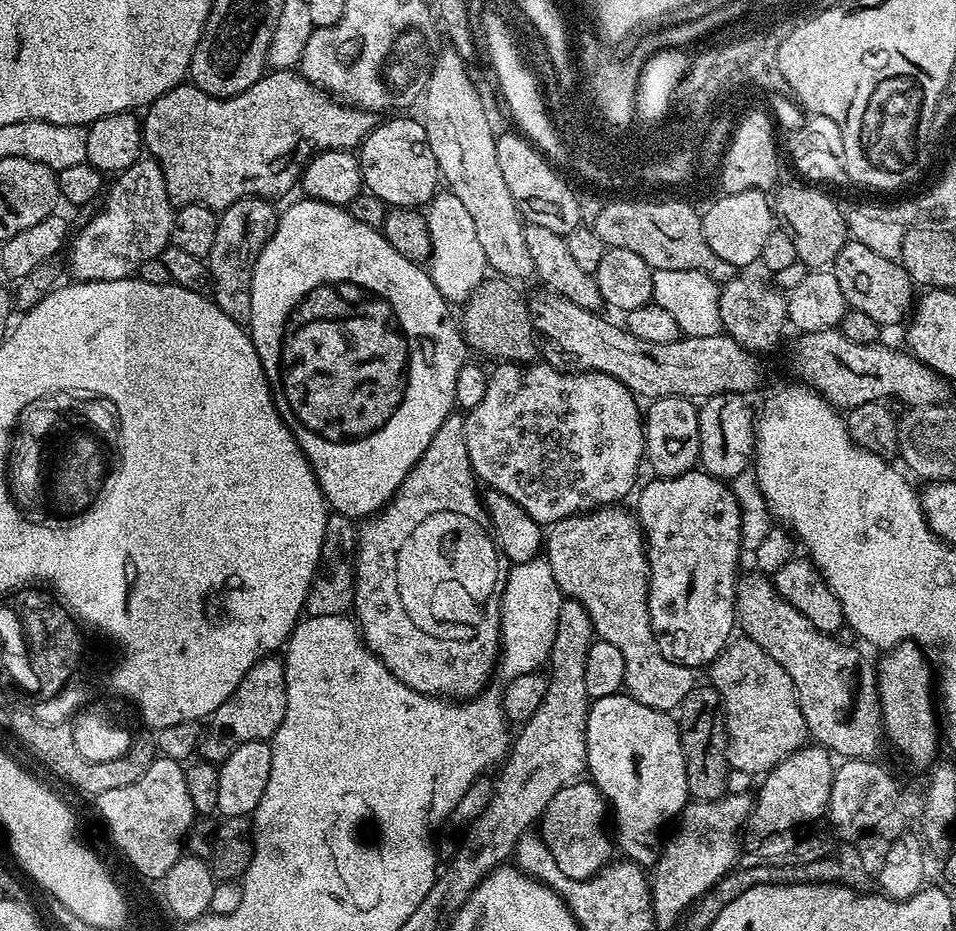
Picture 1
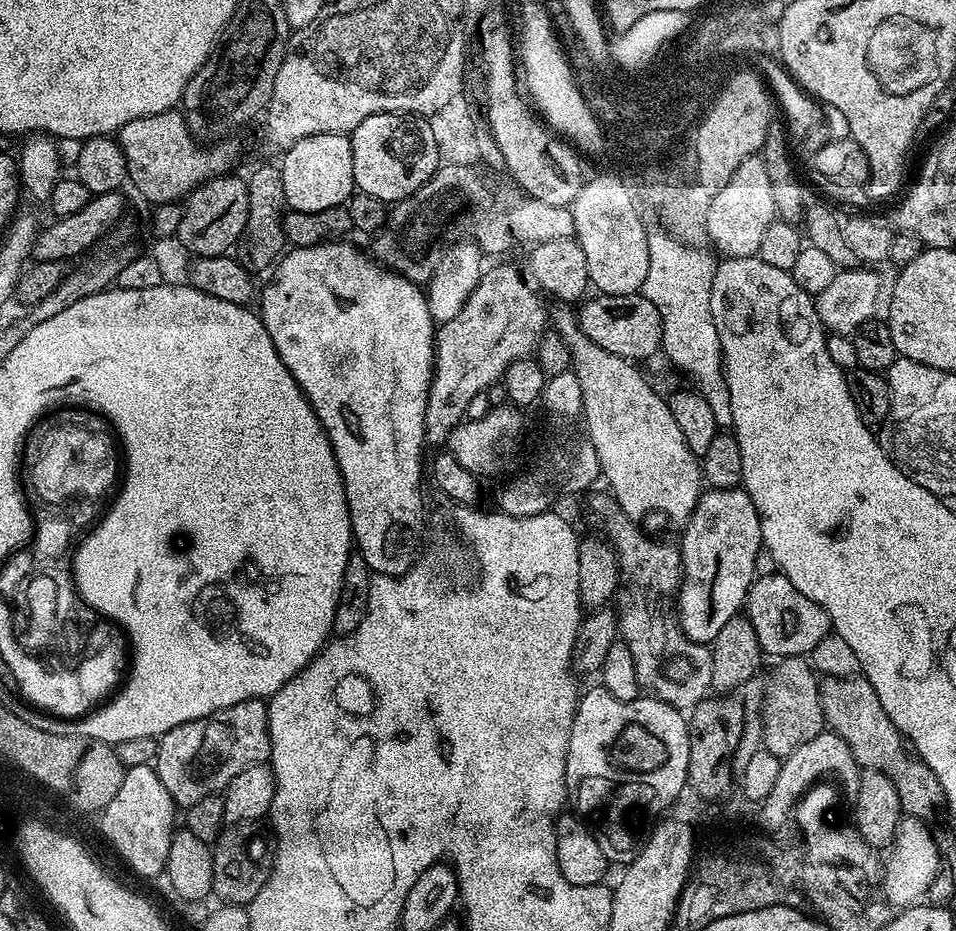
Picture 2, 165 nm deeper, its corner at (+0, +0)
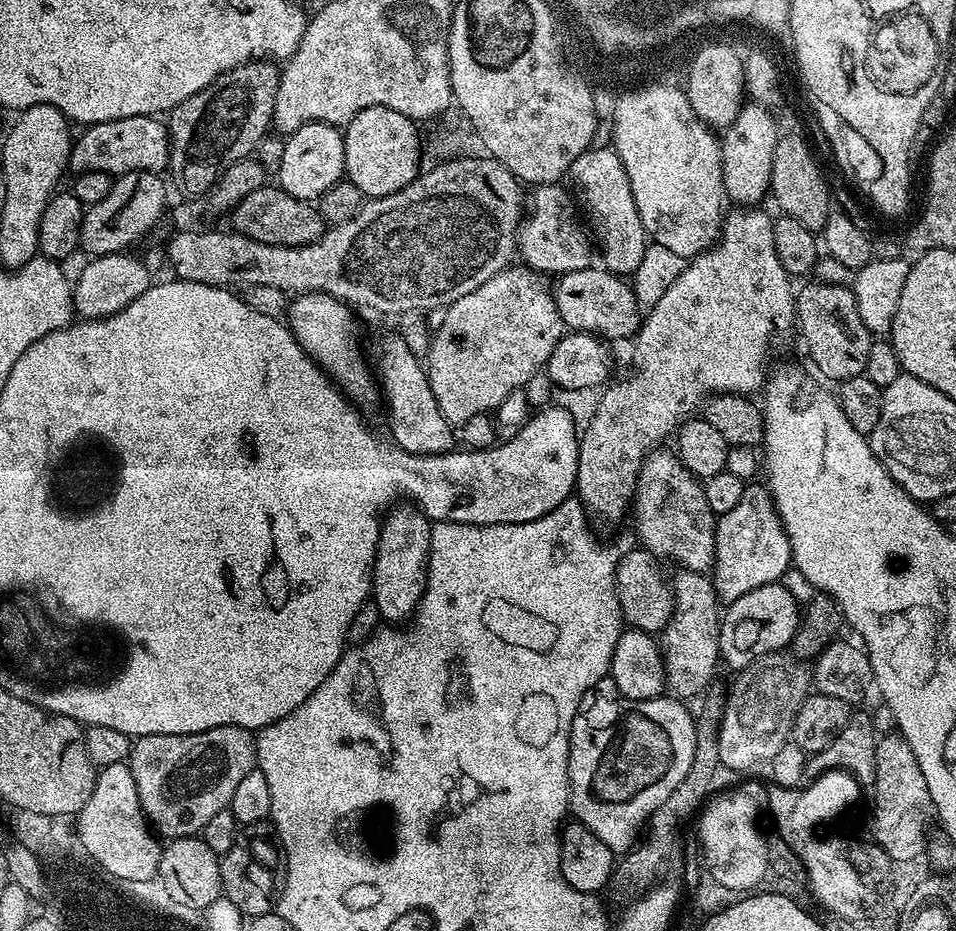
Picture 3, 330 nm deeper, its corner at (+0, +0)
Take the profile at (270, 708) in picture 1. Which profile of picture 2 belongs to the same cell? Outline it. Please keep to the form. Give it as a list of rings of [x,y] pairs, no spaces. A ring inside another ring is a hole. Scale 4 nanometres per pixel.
[[[247,700],[218,710],[215,716],[186,722],[165,732],[156,745],[154,767],[172,801],[186,810],[194,806],[194,802],[202,802],[202,798],[223,793],[242,770],[265,763],[271,755],[267,703]]]

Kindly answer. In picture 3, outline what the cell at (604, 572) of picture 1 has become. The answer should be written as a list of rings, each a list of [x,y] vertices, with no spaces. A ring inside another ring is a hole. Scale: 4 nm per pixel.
[[[677,571],[676,577],[671,577],[672,586],[672,616],[663,632],[659,633],[658,643],[660,653],[664,655],[664,682],[667,691],[673,697],[688,702],[691,696],[700,696],[708,688],[708,683],[716,676],[716,664],[720,659],[720,621],[722,619],[722,604],[716,594],[716,588],[711,579],[702,572]]]

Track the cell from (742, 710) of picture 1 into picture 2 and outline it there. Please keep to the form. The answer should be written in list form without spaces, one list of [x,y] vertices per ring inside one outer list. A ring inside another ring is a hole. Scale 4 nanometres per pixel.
[[[785,656],[777,664],[780,665],[773,670],[772,677],[768,680],[768,689],[764,692],[764,740],[762,744],[770,750],[770,754],[783,758],[794,750],[798,750],[802,742],[810,742],[810,738],[825,731],[826,725],[820,697],[821,681],[812,664],[803,656]]]

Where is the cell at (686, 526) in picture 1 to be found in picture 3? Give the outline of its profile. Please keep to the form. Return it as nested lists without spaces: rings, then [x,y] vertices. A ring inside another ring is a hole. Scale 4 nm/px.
[[[749,483],[742,502],[716,521],[716,562],[710,579],[717,597],[725,605],[742,598],[742,594],[750,594],[758,586],[777,583],[792,564],[792,547],[772,496],[763,483],[756,483]]]

